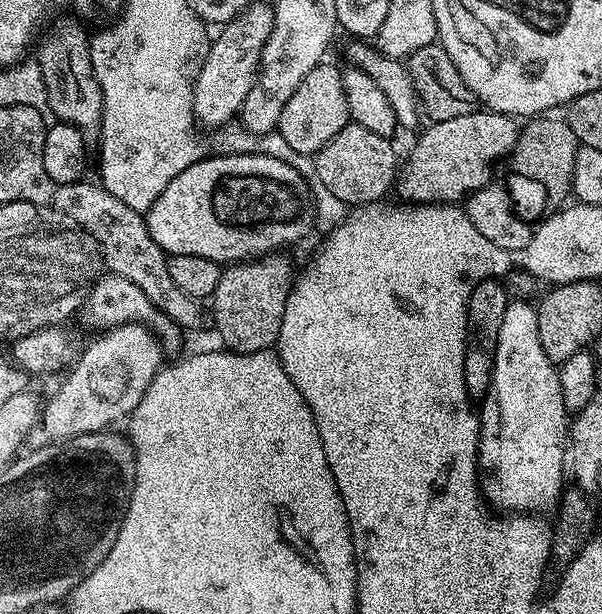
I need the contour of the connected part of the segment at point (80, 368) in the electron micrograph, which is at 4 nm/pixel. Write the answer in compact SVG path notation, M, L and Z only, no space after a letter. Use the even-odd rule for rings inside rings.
M121 324L115 328L105 329L90 345L81 349L72 367L61 377L62 385L50 396L50 401L41 405L40 423L36 435L42 442L61 442L70 440L80 434L101 432L109 429L117 420L125 421L131 412L136 410L140 398L144 398L144 390L152 382L158 369L163 367L164 349L161 340L154 335L145 324Z

